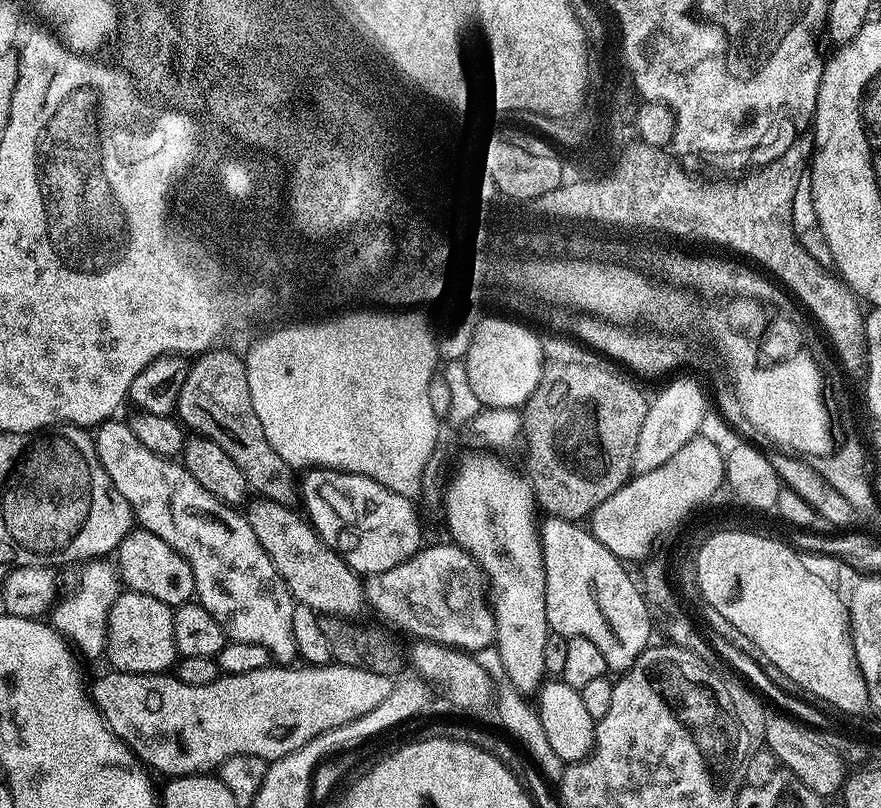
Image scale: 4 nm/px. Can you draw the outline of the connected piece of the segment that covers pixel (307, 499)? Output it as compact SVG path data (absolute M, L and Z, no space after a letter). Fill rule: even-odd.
M314 468L303 476L302 508L304 504L307 519L353 572L369 577L382 570L394 570L394 566L420 551L420 520L413 501L394 494L394 490L386 490L386 486L362 474Z

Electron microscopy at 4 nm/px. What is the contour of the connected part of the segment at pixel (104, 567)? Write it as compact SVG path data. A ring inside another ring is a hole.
M97 558L85 563L83 568L84 574L80 578L80 586L76 593L66 600L61 599L53 607L50 613L50 623L81 653L84 651L88 656L103 657L105 655L104 642L108 637L108 610L112 603L120 597L122 581L115 567L107 559Z

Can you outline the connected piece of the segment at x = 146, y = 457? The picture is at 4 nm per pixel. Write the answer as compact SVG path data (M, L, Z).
M116 418L106 420L95 429L96 453L106 474L110 474L110 482L114 482L118 494L122 494L122 498L126 498L131 506L135 523L158 534L162 542L166 542L175 552L182 554L182 558L186 558L194 574L195 599L220 623L229 641L254 642L254 646L265 648L277 665L291 665L297 659L292 625L296 604L286 582L280 577L278 570L274 570L270 554L266 554L266 550L262 550L262 542L254 538L254 530L250 530L247 515L240 513L239 516L233 505L222 503L214 498L214 494L198 486L183 463L154 454L154 450L146 450L146 446L142 446L142 442L134 438L127 423L119 424L118 421Z

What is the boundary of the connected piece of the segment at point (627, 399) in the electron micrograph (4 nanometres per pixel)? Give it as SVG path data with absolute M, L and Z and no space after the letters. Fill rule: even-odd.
M584 354L588 356L580 356L577 360L552 360L543 365L540 373L540 381L535 390L530 394L528 401L522 405L522 413L524 412L524 420L522 416L522 444L524 440L524 468L526 479L532 486L532 494L536 497L536 503L541 513L547 514L549 517L557 516L563 520L580 522L591 517L592 511L602 502L606 502L606 498L610 498L610 494L618 491L625 484L625 477L616 476L620 472L620 463L627 461L634 454L634 446L638 446L638 434L642 434L642 422L646 422L646 414L650 403L649 397L640 393L640 388L635 379L629 378L617 365L609 362L607 359L601 358L596 354Z

